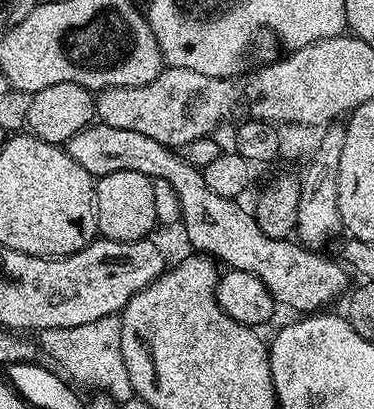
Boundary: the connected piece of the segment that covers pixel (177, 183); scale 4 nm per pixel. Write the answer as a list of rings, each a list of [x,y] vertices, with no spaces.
[[[97,121],[75,134],[66,143],[66,149],[68,155],[78,160],[78,164],[93,176],[110,172],[142,172],[153,180],[164,178],[174,192],[178,192],[180,222],[191,249],[211,256],[217,263],[225,262],[225,267],[258,276],[281,307],[300,310],[296,312],[316,312],[347,291],[347,269],[339,261],[336,263],[293,239],[271,239],[264,235],[251,209],[243,210],[235,198],[210,192],[203,169],[190,165],[173,147],[158,144],[158,140],[150,140],[150,136],[141,136],[139,132],[110,128],[105,122]]]

